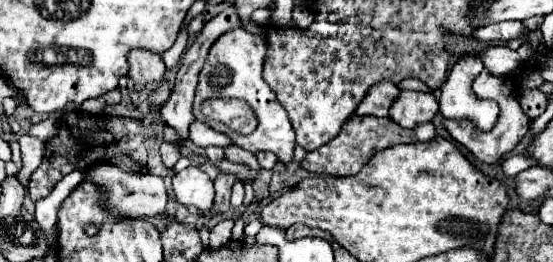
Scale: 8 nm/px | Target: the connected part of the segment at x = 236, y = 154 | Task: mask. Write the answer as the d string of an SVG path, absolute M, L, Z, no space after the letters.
M228 145L228 147L224 147L224 151L226 151L228 159L232 159L232 161L236 161L236 163L246 163L250 169L254 169L256 171L260 171L260 169L262 169L262 167L258 165L258 161L256 161L254 153L250 153L250 151L244 151L244 149L236 147L236 145Z

